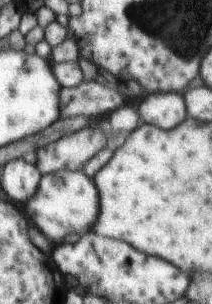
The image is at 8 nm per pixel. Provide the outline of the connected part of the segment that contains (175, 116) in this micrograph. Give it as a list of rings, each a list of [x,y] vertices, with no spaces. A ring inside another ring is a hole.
[[[174,91],[146,95],[139,102],[136,112],[145,123],[162,130],[174,128],[187,117],[183,95]]]

